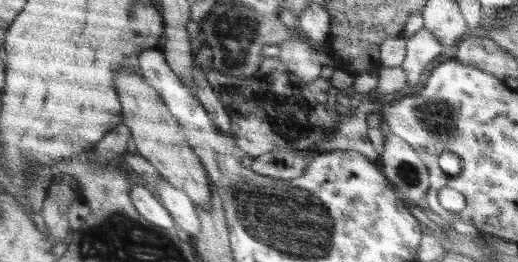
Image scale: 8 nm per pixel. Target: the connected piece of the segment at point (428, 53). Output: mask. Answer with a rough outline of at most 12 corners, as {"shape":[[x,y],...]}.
{"shape":[[422,28],[406,40],[401,68],[407,86],[420,76],[444,48]]}

